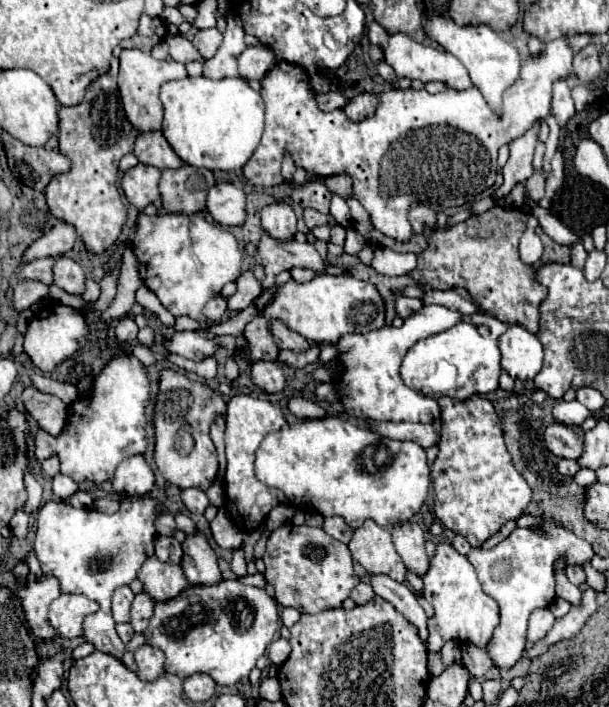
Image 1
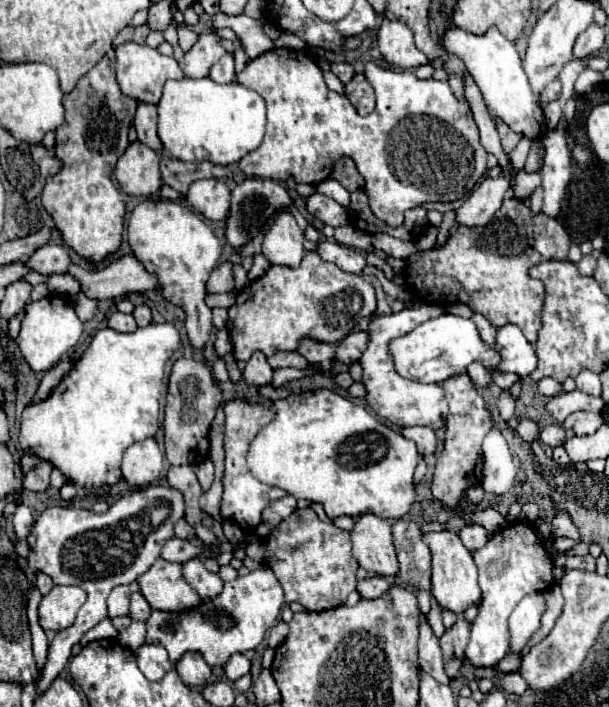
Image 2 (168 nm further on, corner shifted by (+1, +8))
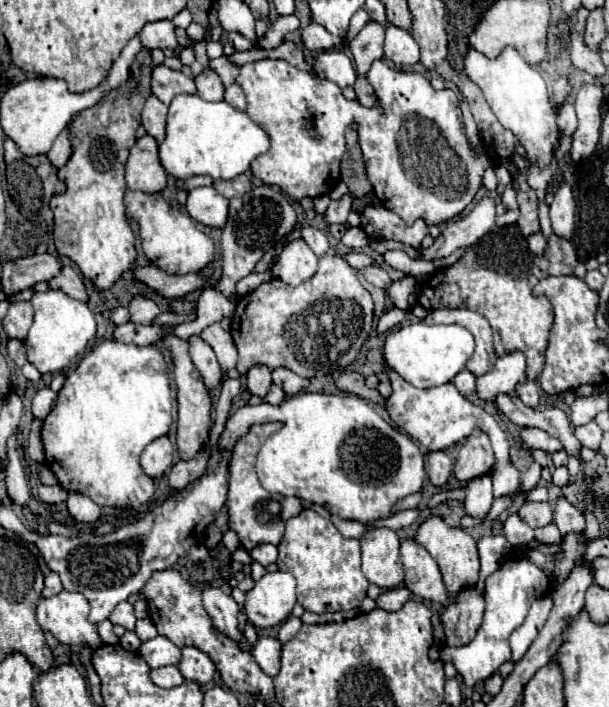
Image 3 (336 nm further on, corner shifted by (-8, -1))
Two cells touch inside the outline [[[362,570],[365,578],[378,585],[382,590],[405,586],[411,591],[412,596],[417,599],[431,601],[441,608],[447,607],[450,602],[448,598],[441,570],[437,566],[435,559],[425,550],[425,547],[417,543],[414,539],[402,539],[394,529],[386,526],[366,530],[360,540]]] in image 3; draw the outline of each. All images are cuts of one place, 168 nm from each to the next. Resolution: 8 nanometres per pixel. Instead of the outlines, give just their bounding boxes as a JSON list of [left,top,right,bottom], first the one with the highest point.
[[360,526,404,590],[400,539,448,608]]

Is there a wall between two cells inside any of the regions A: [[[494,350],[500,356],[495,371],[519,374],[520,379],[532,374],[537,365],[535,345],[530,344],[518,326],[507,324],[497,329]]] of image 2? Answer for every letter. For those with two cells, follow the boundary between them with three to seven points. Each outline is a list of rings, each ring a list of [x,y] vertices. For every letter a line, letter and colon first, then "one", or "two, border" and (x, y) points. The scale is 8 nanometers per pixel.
A: one

